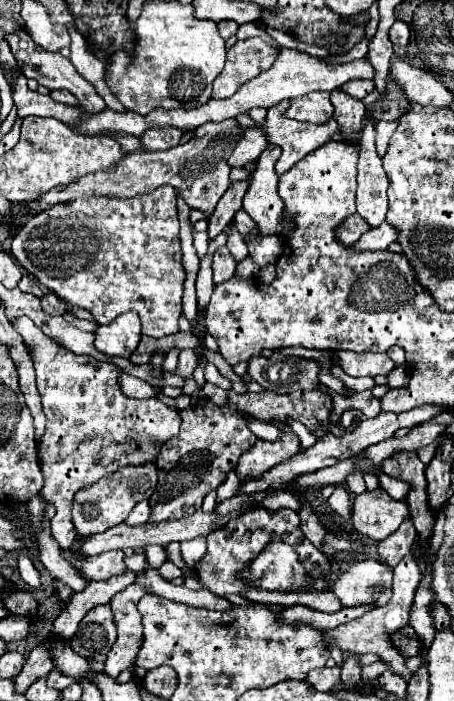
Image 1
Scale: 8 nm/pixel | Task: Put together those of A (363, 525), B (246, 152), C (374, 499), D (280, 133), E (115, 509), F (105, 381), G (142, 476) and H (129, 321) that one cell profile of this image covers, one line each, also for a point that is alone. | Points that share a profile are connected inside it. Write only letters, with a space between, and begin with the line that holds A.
A C
B
D
E G
F
H

